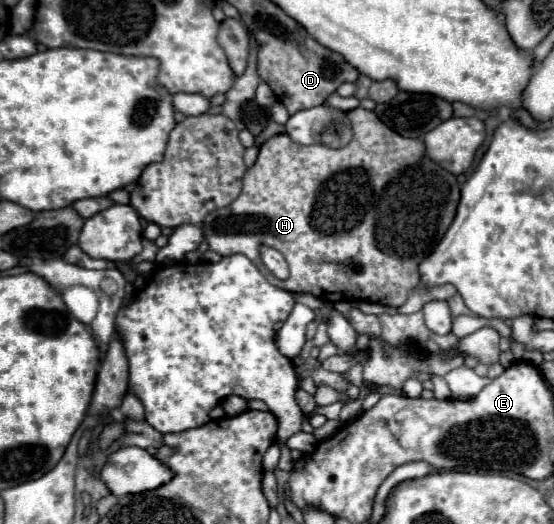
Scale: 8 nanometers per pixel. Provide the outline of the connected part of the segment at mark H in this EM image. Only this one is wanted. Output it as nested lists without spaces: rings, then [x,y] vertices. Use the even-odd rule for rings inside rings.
[[[355,108],[349,112],[349,122],[353,122],[353,138],[339,150],[325,144],[297,146],[285,134],[269,138],[261,146],[257,162],[245,172],[245,186],[239,198],[227,208],[209,214],[203,222],[203,234],[209,248],[217,254],[245,254],[271,284],[293,294],[313,294],[325,302],[363,300],[397,308],[407,302],[409,292],[417,286],[419,262],[431,254],[453,222],[459,204],[459,184],[451,172],[425,156],[425,146],[419,138],[395,134],[375,112]],[[397,184],[399,198],[385,196],[387,186]],[[261,246],[271,246],[283,254],[289,264],[287,280],[279,280],[267,270],[259,254]]]

